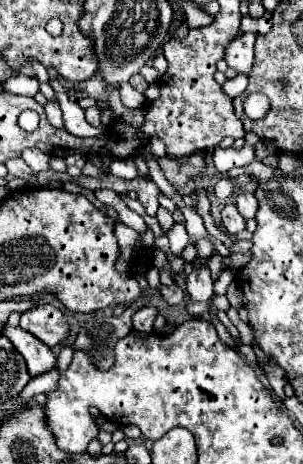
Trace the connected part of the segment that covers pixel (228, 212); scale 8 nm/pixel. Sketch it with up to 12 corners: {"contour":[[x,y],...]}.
{"contour":[[234,204],[222,208],[222,224],[230,234],[246,228]]}

